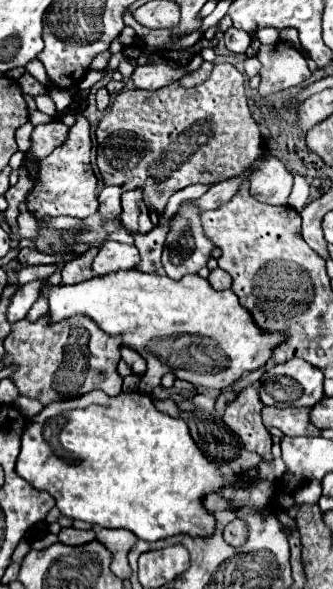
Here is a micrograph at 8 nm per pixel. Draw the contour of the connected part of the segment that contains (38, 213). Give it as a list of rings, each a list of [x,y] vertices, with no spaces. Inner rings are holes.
[[[78,113],[76,123],[68,131],[68,139],[52,151],[46,159],[38,163],[38,185],[28,195],[28,209],[36,219],[46,215],[72,215],[72,217],[88,217],[98,209],[98,195],[96,195],[96,177],[90,165],[90,123],[88,119]]]

